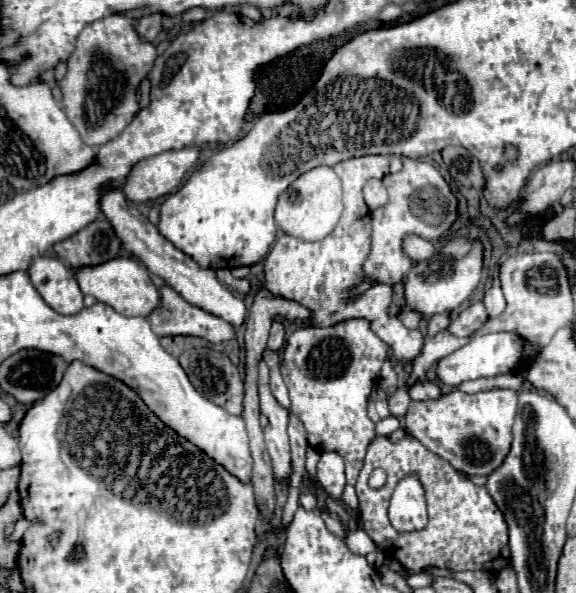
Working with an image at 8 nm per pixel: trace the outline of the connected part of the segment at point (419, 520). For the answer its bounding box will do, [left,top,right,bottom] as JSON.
[388,474,428,532]

